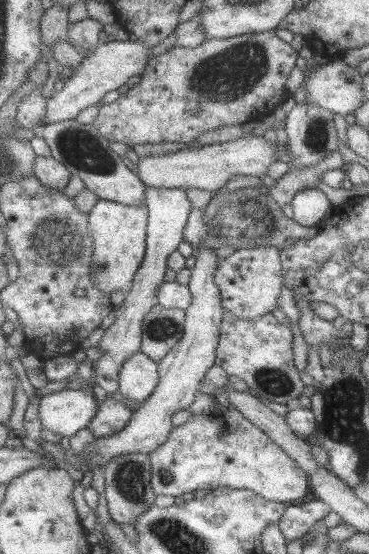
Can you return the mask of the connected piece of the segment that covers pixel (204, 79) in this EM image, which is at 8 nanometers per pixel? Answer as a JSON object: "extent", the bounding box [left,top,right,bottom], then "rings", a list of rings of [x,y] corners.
{"extent":[95,30,298,147],"rings":[[[275,30],[232,38],[208,39],[196,48],[175,46],[149,62],[140,85],[122,94],[115,102],[104,104],[95,125],[111,141],[123,142],[133,147],[148,143],[192,143],[197,142],[203,134],[220,129],[221,126],[260,122],[289,98],[286,79],[296,64],[296,58],[298,51],[290,43],[280,39]]]}

